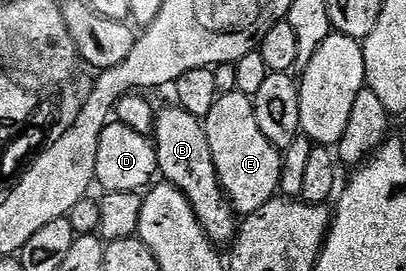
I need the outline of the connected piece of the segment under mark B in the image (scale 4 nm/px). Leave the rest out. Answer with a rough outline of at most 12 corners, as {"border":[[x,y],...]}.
{"border":[[156,113],[159,175],[217,246],[237,213],[218,182],[201,117]]}

